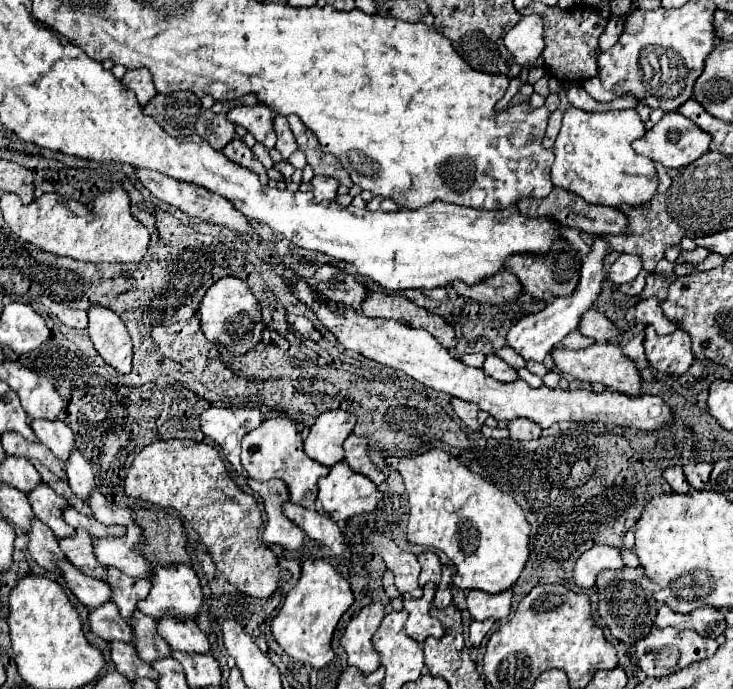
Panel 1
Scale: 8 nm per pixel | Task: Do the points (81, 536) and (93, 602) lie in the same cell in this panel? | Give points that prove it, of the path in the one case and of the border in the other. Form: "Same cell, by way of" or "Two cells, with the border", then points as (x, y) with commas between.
Two cells, with the border (67, 560), (70, 561), (71, 564), (76, 565), (76, 567), (78, 569), (81, 569), (81, 572), (84, 572), (86, 575), (107, 582)

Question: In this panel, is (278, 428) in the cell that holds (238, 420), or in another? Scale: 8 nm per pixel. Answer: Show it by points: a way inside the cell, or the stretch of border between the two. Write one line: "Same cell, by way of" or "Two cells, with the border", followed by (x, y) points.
Two cells, with the border (244, 475), (245, 469), (241, 464), (242, 439), (250, 431), (257, 429), (263, 423), (263, 420)

